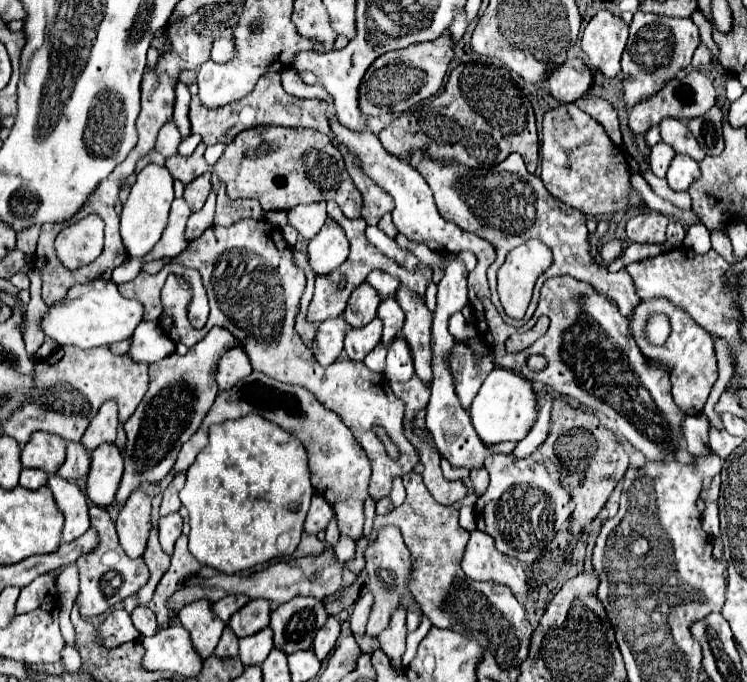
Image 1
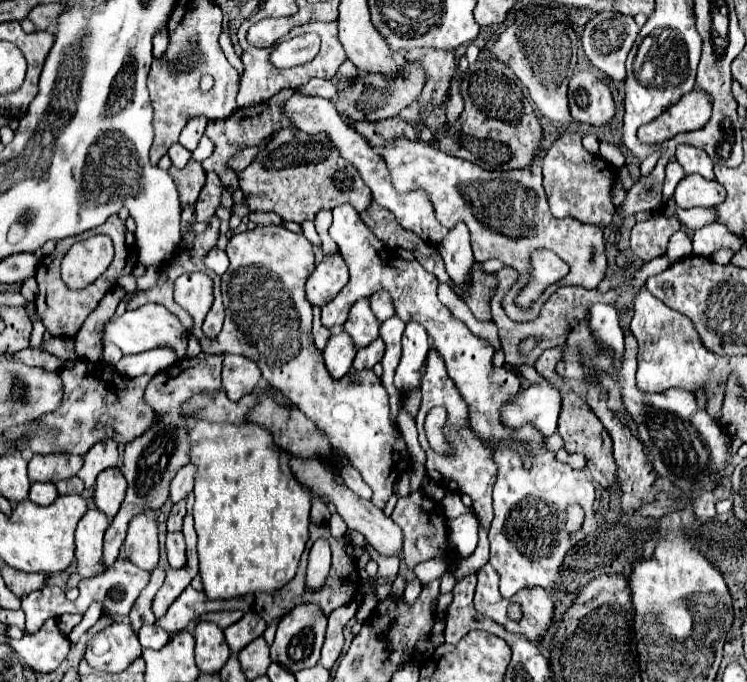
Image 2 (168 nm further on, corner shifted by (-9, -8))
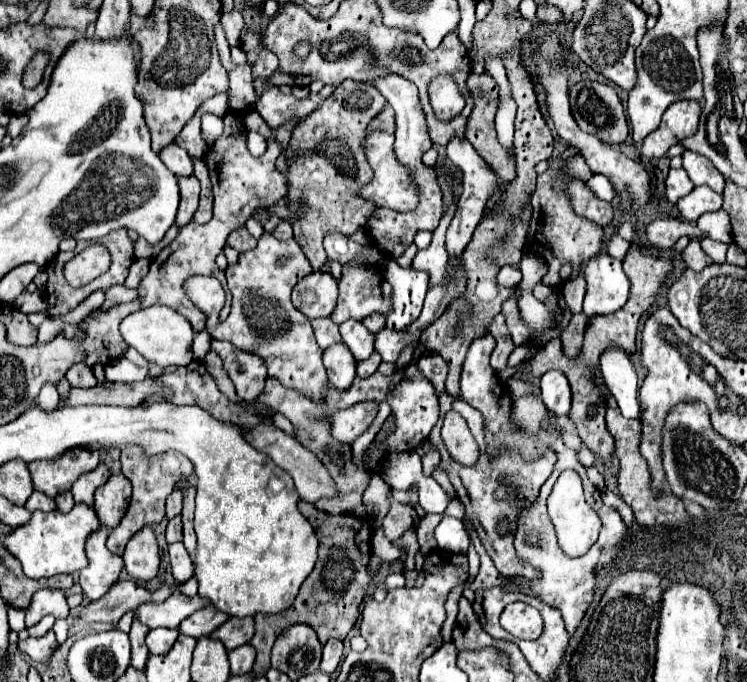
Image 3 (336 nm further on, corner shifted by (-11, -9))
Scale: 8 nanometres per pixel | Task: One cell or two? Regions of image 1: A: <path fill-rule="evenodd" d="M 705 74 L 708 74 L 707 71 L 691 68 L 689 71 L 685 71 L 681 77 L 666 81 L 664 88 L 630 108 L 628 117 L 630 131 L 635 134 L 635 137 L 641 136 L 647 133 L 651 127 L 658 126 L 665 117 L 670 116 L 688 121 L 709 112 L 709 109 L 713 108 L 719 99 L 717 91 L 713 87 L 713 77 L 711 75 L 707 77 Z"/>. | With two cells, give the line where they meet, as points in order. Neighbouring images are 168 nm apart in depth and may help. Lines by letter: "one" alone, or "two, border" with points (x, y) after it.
A: one

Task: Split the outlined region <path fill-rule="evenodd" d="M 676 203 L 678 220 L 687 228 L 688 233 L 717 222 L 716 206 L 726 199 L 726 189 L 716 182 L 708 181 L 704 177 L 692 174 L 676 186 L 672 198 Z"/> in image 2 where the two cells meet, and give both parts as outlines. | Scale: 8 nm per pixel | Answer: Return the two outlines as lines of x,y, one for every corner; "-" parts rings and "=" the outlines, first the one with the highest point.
692,174
684,176
678,183
672,199
677,208
681,209
716,208
725,201
726,189
716,180
708,181
704,177
=
676,207
675,211
675,216
685,225
690,234
706,225
717,222
717,209
715,208
681,209

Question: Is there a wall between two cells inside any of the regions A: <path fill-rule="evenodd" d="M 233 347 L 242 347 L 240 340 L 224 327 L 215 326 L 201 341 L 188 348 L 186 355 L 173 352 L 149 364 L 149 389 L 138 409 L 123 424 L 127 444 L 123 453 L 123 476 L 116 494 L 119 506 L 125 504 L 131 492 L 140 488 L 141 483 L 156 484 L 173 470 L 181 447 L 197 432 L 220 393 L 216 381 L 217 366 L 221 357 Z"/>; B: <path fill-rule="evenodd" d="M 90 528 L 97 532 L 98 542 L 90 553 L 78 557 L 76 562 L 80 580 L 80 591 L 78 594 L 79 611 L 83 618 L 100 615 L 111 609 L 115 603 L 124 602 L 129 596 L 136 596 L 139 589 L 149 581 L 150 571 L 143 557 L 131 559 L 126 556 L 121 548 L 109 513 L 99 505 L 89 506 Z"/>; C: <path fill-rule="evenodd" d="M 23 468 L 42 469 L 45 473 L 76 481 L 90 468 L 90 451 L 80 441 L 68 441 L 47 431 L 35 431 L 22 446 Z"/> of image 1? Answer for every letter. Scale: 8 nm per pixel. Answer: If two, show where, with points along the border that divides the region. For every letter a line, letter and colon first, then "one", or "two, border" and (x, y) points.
A: one
B: one
C: two, border (66, 442), (65, 458), (56, 474)

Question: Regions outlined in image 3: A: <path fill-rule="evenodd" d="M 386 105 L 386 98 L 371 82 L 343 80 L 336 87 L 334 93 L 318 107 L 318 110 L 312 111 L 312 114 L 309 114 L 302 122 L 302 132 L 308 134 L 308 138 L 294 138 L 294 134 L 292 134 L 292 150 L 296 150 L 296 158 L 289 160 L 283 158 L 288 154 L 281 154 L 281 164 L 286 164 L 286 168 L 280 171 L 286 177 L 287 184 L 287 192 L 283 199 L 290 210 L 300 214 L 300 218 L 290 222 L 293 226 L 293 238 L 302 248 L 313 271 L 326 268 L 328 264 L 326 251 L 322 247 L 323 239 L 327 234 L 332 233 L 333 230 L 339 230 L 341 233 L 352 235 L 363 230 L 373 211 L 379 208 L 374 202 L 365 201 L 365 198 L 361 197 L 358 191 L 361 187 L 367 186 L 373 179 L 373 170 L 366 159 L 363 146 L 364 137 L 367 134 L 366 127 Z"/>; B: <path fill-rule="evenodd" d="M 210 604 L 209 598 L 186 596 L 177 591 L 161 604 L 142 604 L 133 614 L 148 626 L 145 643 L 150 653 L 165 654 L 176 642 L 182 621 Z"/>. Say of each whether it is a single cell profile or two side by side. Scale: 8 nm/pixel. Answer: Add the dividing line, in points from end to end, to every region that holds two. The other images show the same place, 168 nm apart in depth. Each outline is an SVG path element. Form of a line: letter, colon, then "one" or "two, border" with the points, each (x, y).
A: one
B: two, border (149, 629), (160, 626), (178, 629)

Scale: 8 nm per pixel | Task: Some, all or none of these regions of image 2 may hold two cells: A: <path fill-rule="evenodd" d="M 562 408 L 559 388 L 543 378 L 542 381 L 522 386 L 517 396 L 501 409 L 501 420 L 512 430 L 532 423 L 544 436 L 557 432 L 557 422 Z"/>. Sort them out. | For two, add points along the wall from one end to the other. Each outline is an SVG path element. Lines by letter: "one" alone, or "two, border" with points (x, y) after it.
A: one

